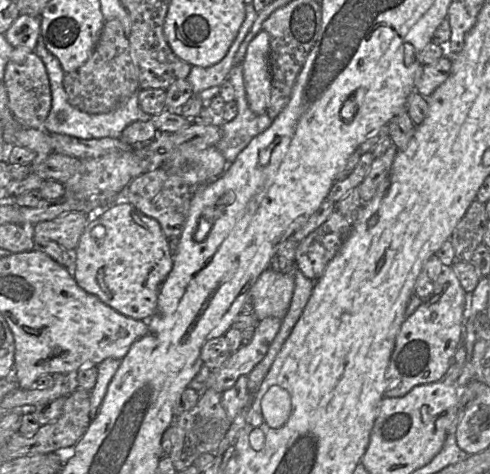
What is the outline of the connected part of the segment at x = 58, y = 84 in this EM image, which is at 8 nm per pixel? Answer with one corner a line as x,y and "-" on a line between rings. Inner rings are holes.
41,33
34,52
45,64
51,87
52,107
43,125
43,130
46,132
66,134
79,139
120,138
121,132
130,123
139,120
150,121
151,115
144,112
138,103
138,92
135,92
121,106
109,113
91,114
72,106
63,86
65,72
59,59
46,48
-
59,112
64,113
63,122
58,121
56,118

